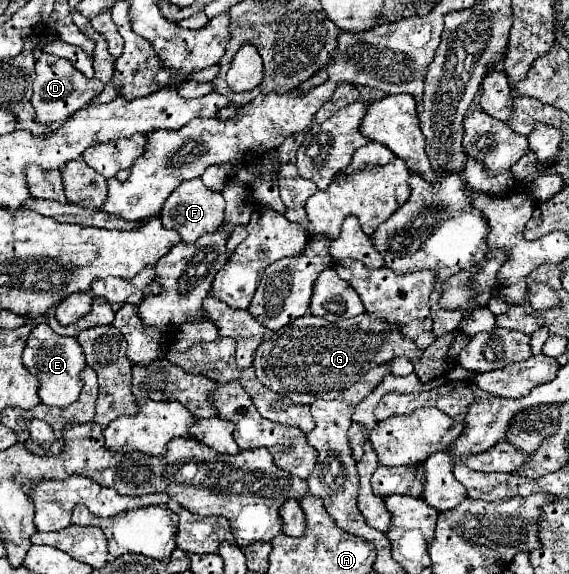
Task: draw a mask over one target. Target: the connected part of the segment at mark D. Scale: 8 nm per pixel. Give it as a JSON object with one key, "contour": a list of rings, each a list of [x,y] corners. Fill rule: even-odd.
{"contour":[[[42,54],[36,60],[36,78],[32,84],[32,106],[36,110],[34,122],[38,124],[52,124],[52,122],[64,122],[70,114],[74,114],[80,108],[86,108],[104,88],[104,82],[100,80],[88,80],[80,70],[72,66],[66,58],[56,58],[52,54]]]}

